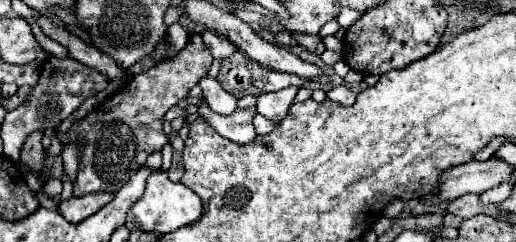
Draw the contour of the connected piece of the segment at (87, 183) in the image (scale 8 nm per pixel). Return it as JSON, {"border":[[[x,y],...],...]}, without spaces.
{"border":[[[192,33],[186,47],[152,69],[130,77],[118,93],[108,97],[96,111],[76,121],[66,133],[66,141],[84,137],[84,151],[80,157],[78,179],[74,183],[74,197],[84,197],[88,193],[108,191],[118,193],[132,175],[146,163],[146,157],[154,151],[162,151],[168,137],[162,133],[164,115],[178,101],[188,97],[188,91],[198,83],[200,77],[208,73],[212,65],[210,51],[202,45],[200,33]]]}

